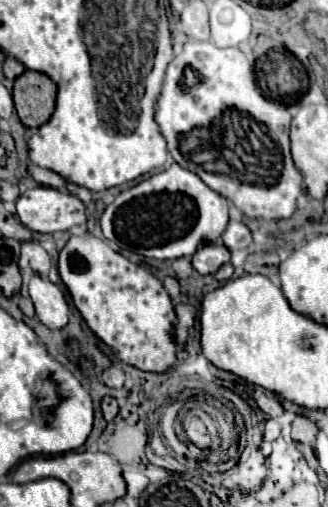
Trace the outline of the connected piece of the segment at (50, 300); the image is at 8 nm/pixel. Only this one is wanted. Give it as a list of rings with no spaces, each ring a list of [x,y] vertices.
[[[33,274],[29,282],[29,294],[37,310],[37,318],[49,328],[63,328],[69,318],[69,304],[63,290],[47,278]]]

